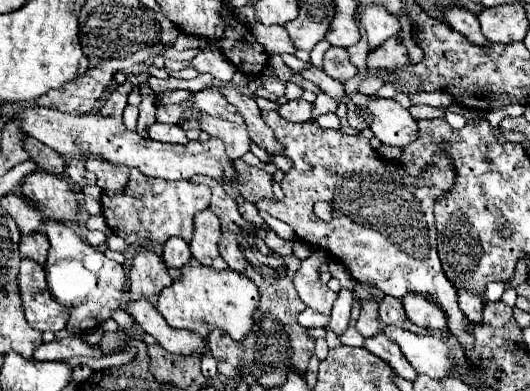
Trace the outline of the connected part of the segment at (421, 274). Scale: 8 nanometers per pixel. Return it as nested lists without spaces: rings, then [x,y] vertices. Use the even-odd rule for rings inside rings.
[[[264,112],[264,122],[274,130],[276,138],[284,144],[284,156],[292,158],[294,166],[290,172],[284,174],[282,190],[284,200],[260,200],[256,202],[258,210],[266,210],[274,218],[286,222],[292,226],[296,236],[302,242],[308,242],[314,248],[330,252],[336,260],[346,264],[352,278],[380,288],[384,294],[394,296],[402,300],[406,294],[420,294],[436,302],[446,318],[448,318],[448,332],[458,338],[462,344],[468,362],[474,368],[480,368],[480,356],[474,352],[474,338],[470,322],[464,318],[464,314],[458,310],[458,294],[452,290],[452,284],[442,272],[442,264],[436,252],[436,226],[434,226],[434,200],[436,192],[432,196],[432,188],[422,190],[422,176],[412,178],[402,164],[388,162],[376,154],[376,150],[370,146],[370,140],[364,136],[346,136],[340,130],[324,130],[316,122],[304,122],[294,124],[284,120],[278,112]],[[328,200],[334,204],[334,216],[330,222],[318,222],[316,214],[312,210],[314,202]]]

